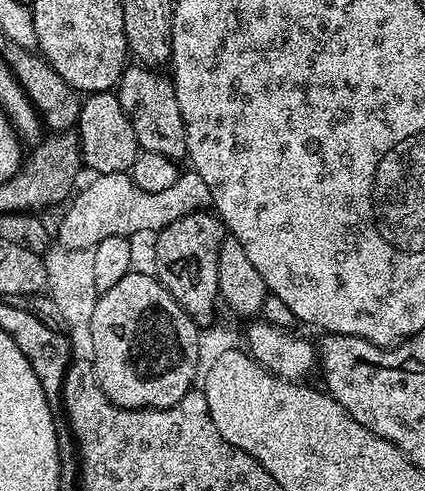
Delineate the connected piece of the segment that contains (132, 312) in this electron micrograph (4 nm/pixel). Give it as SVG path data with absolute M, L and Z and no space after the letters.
M151 272L127 273L114 287L97 296L92 331L96 382L118 407L123 409L168 409L178 403L193 388L196 368L200 365L201 330L186 315L186 311L164 290L164 284Z

